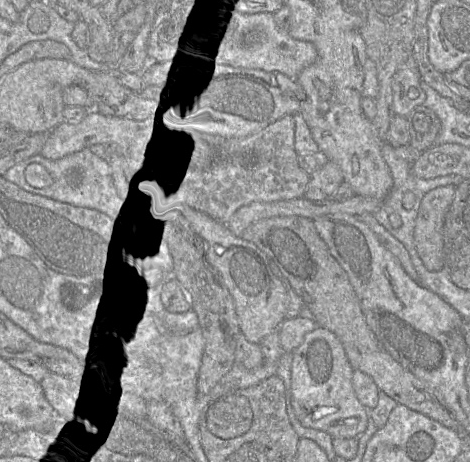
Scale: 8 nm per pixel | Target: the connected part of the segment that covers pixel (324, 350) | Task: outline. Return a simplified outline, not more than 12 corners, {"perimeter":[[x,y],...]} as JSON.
{"perimeter":[[318,326],[292,351],[299,422],[357,438],[369,410],[338,337]]}

